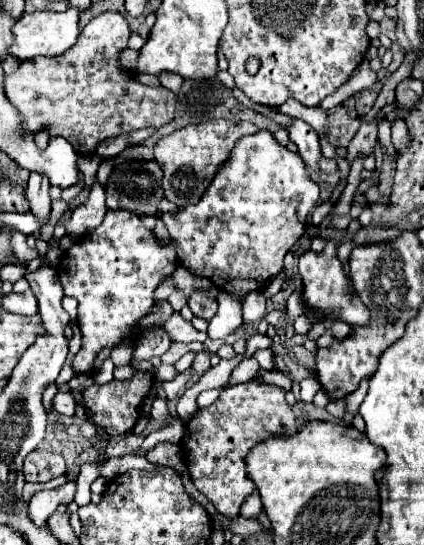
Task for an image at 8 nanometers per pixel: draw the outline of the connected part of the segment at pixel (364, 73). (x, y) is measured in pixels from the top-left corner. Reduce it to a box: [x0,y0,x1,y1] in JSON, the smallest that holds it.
[317,58,377,110]

